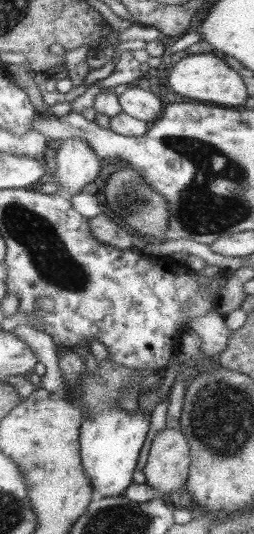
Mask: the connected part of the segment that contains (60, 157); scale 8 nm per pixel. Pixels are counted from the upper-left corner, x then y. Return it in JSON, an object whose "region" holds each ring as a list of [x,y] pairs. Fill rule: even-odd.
{"region":[[[71,137],[59,142],[53,157],[57,162],[54,182],[62,188],[58,192],[68,198],[81,190],[90,190],[87,184],[93,184],[101,171],[101,160],[82,138]]]}

